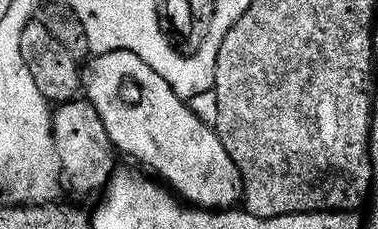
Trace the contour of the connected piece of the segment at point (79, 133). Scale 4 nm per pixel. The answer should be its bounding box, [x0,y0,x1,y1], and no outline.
[51,101,117,195]

